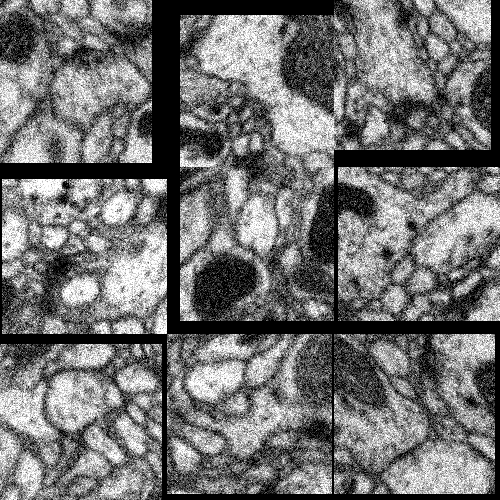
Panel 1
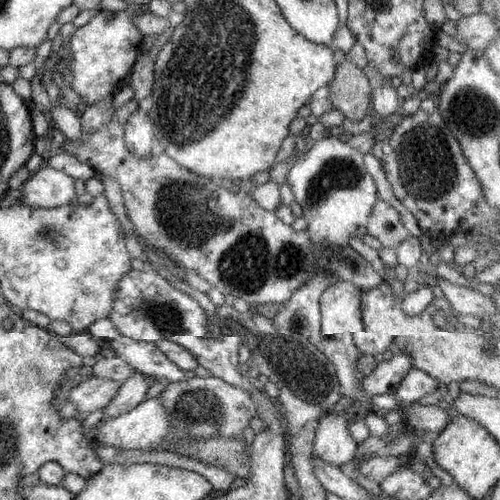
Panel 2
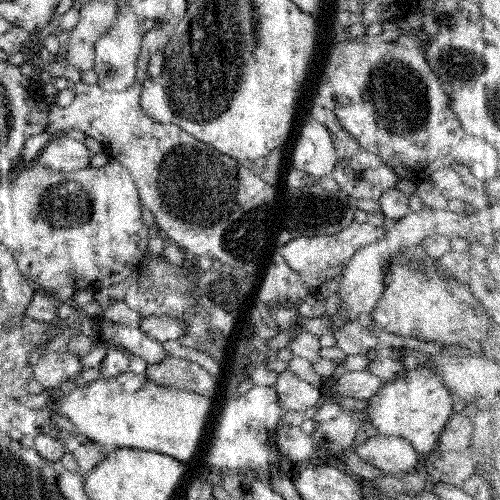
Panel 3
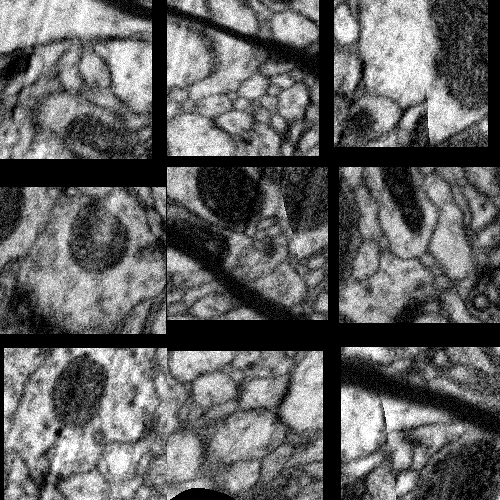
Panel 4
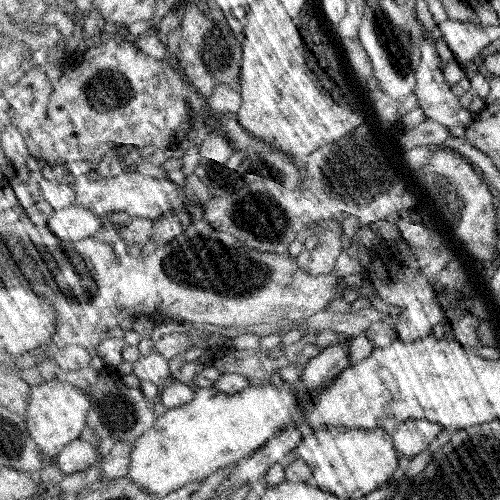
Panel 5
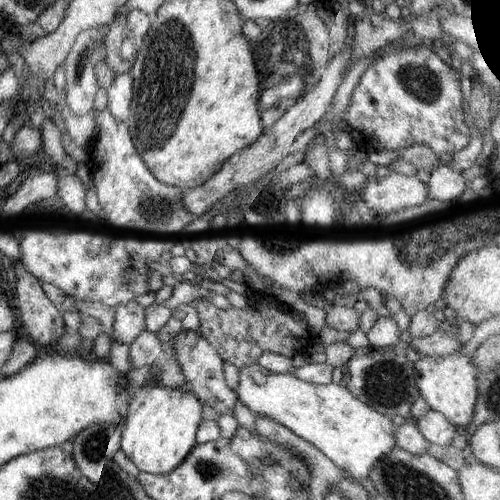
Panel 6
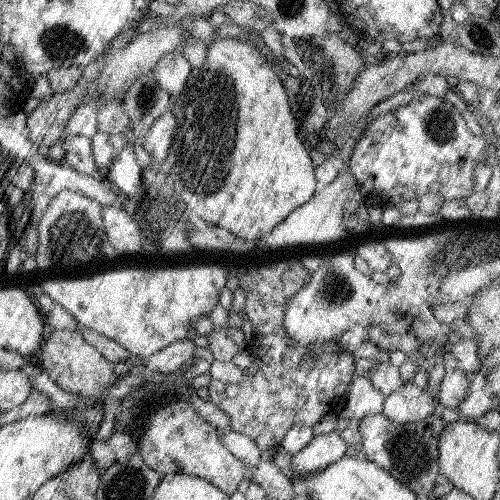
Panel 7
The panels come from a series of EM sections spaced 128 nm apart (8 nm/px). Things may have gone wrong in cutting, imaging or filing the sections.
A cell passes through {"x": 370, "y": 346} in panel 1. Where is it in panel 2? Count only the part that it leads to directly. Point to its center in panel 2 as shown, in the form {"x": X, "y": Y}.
{"x": 93, "y": 395}

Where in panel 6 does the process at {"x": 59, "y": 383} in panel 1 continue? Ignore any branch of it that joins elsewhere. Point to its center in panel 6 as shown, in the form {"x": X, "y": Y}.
{"x": 447, "y": 384}

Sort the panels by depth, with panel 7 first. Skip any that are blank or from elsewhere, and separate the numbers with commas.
7, 6, 5, 4, 3, 2, 1

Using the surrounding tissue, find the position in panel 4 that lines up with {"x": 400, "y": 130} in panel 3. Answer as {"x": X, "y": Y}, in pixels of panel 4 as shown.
{"x": 65, "y": 435}

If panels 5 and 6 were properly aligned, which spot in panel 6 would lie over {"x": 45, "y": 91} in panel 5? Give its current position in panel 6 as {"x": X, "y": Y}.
{"x": 469, "y": 79}

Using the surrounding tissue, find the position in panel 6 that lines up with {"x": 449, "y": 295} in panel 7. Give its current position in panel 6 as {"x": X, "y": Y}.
{"x": 448, "y": 266}

